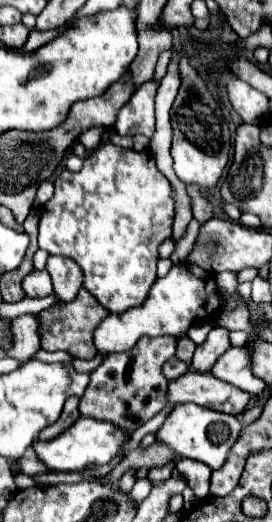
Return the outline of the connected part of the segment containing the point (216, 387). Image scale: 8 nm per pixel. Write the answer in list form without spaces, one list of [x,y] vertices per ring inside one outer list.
[[[187,371],[185,375],[169,383],[171,403],[195,403],[231,415],[243,413],[249,399],[251,395],[247,391],[241,391],[227,381],[221,381],[211,373]]]

